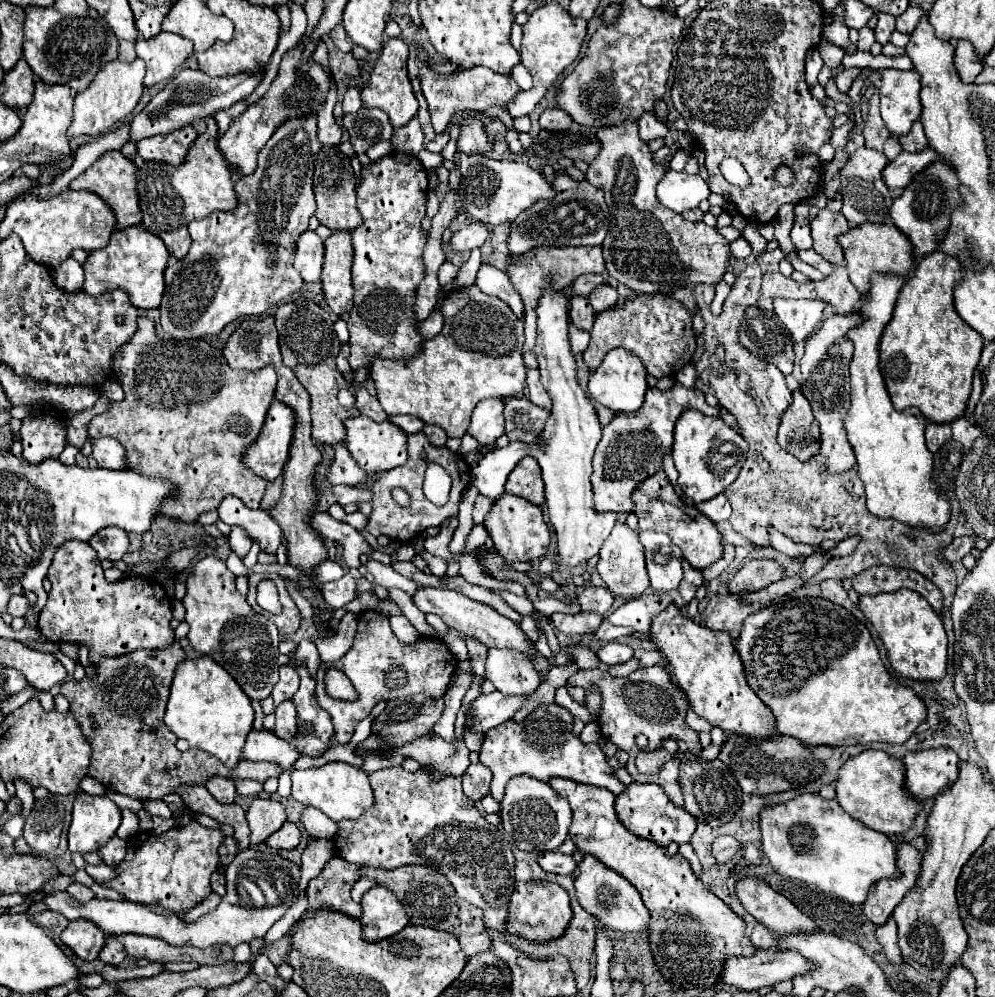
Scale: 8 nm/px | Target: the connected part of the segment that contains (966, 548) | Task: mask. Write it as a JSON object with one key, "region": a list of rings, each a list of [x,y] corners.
{"region":[[[975,534],[959,536],[943,550],[943,560],[947,560],[949,564],[957,564],[957,562],[961,562],[961,558],[965,554],[969,554],[973,548],[977,548],[977,544],[979,544],[979,538]]]}

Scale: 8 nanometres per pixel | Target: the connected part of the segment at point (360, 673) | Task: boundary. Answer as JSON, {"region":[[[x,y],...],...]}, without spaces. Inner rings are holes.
{"region":[[[377,610],[361,612],[357,622],[359,622],[359,630],[351,650],[333,664],[322,663],[321,670],[317,674],[317,692],[315,692],[317,702],[321,708],[325,708],[331,714],[335,726],[335,740],[341,744],[347,744],[351,740],[355,724],[361,722],[365,716],[369,716],[371,708],[381,698],[401,698],[419,692],[425,692],[431,698],[441,698],[455,672],[455,658],[445,646],[445,642],[433,638],[421,638],[415,644],[403,644],[395,638],[389,626],[389,618]],[[329,666],[339,666],[341,672],[351,680],[357,692],[355,702],[335,700],[327,694],[324,677]]]}

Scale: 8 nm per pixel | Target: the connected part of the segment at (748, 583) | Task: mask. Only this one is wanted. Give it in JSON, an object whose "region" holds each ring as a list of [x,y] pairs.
{"region":[[[753,558],[749,560],[729,582],[729,590],[735,594],[757,592],[785,576],[785,568],[773,558]]]}

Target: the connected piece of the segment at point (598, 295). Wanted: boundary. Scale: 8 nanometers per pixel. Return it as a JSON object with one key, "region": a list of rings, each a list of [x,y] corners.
{"region":[[[603,284],[603,286],[597,286],[591,294],[589,294],[589,302],[595,310],[595,314],[599,312],[605,312],[605,310],[611,310],[619,300],[619,294],[613,286],[609,284]]]}

